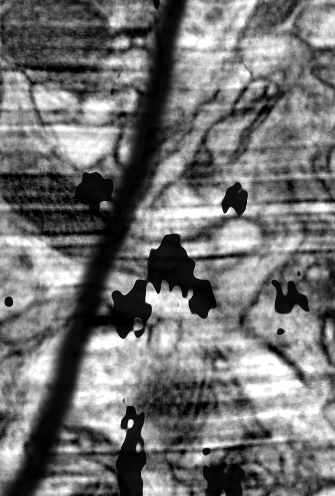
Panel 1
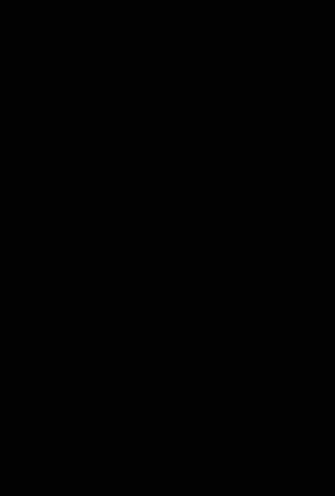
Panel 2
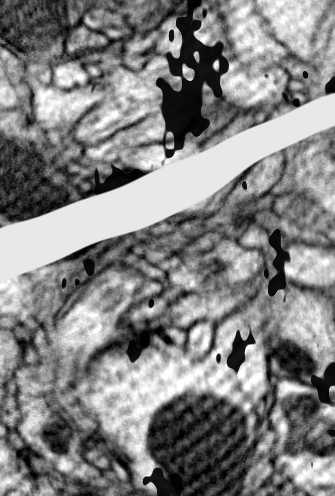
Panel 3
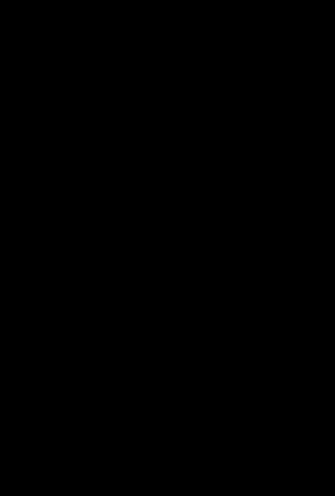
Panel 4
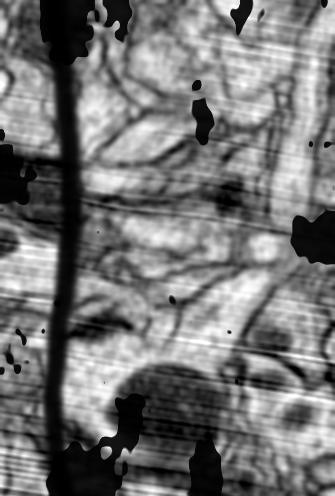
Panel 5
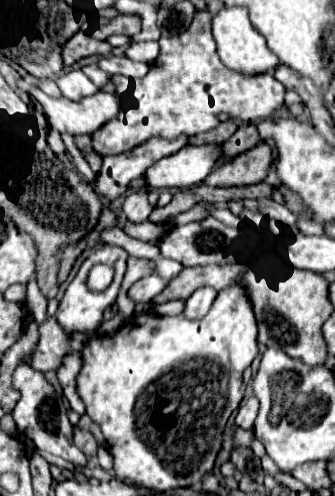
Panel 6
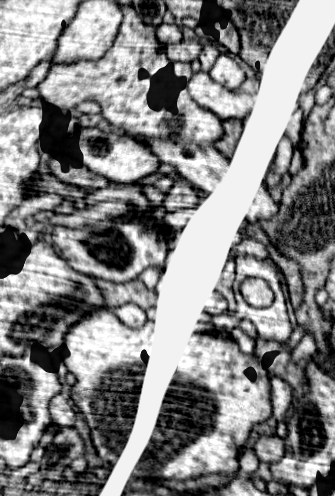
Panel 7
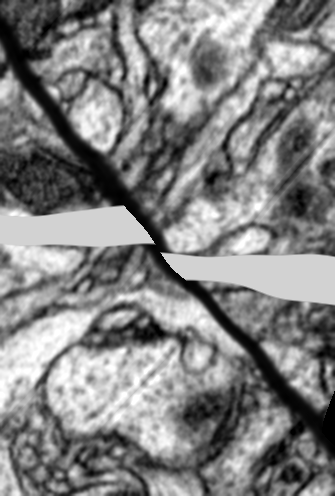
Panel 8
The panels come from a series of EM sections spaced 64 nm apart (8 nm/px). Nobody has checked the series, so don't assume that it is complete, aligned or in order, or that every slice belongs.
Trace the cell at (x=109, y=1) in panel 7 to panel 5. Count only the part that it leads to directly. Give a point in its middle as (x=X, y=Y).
(x=248, y=67)

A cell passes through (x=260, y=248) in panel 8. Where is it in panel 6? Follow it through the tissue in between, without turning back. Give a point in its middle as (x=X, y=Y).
(x=322, y=254)

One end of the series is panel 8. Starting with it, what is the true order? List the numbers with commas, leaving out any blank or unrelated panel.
8, 1, 5, 3, 6, 7

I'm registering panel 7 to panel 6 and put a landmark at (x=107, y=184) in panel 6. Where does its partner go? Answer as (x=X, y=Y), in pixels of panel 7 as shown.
(x=213, y=173)

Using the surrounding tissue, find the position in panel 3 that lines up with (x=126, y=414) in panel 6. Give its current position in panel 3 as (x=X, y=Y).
(x=145, y=432)

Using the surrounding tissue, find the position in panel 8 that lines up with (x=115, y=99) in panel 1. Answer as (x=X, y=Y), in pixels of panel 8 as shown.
(x=65, y=83)

